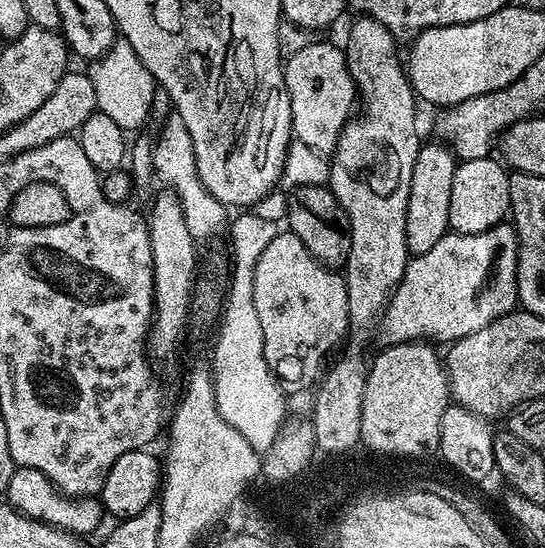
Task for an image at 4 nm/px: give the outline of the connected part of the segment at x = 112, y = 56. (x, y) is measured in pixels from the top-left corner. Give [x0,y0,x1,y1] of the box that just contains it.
[89,38,157,133]

